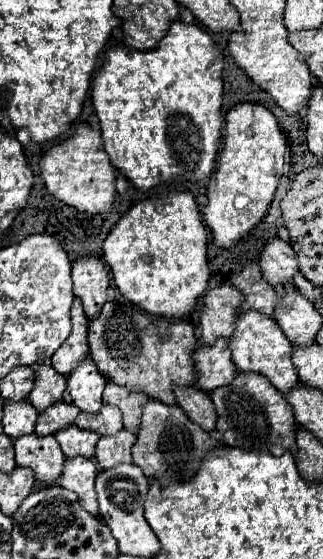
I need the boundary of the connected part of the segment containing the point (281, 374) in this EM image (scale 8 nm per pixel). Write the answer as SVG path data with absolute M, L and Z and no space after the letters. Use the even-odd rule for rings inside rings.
M253 310L241 312L235 324L237 324L237 328L229 340L229 348L233 352L233 362L235 362L237 370L263 374L279 392L291 392L297 386L299 378L297 378L297 370L291 362L293 344L287 340L287 336L279 328L279 324L275 320L271 320L269 316L265 316L261 312L253 312Z

